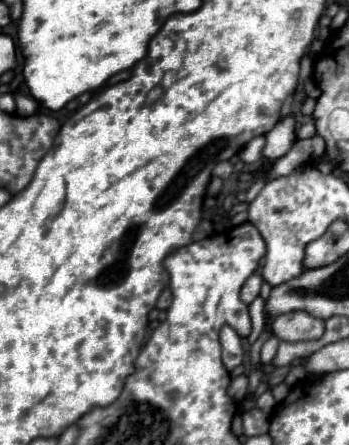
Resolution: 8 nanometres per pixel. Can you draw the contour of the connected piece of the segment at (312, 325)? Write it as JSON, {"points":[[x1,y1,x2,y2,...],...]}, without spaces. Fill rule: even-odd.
{"points":[[291,311,273,321,273,335,281,341,315,341,325,333,325,321,305,311]]}

